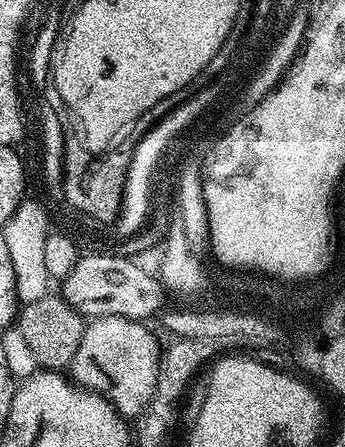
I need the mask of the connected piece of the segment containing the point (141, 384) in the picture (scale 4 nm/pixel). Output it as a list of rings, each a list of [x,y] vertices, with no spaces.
[[[100,316],[92,319],[83,329],[81,346],[77,346],[77,354],[73,354],[73,362],[69,365],[70,379],[80,388],[88,388],[114,404],[119,415],[124,418],[138,418],[155,394],[155,383],[159,380],[161,367],[161,351],[159,340],[147,329],[146,323],[130,320],[124,316]]]

